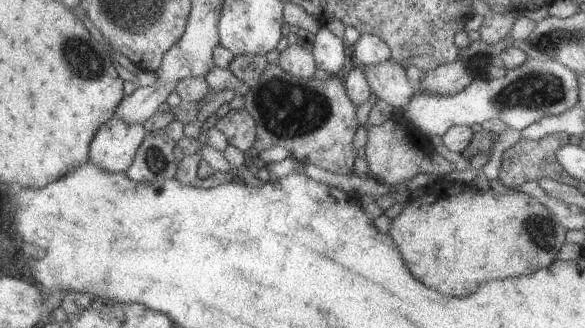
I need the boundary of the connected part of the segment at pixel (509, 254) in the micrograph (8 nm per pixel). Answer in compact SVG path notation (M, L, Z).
M438 177L417 198L405 201L401 212L390 220L387 234L397 245L405 266L425 286L445 296L467 296L477 290L477 284L487 280L499 280L507 276L531 274L556 260L563 243L566 228L537 199L521 191L501 194L488 189L480 191L468 184L451 183Z

